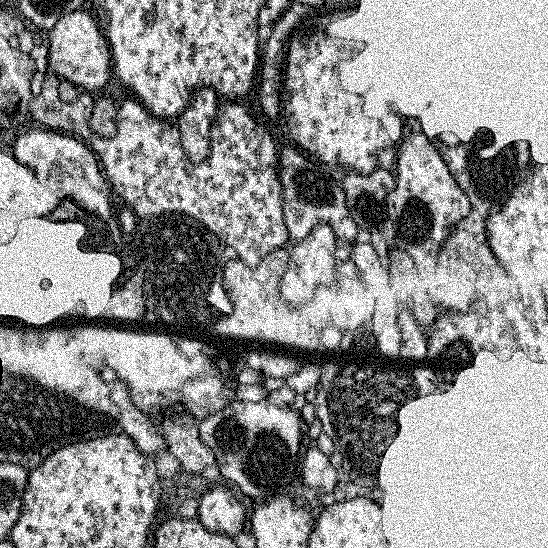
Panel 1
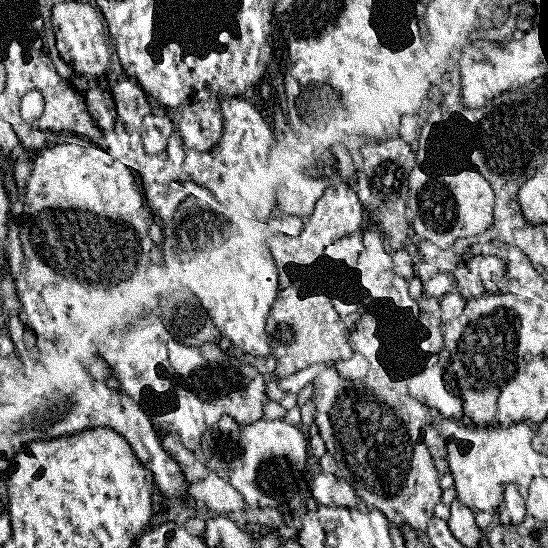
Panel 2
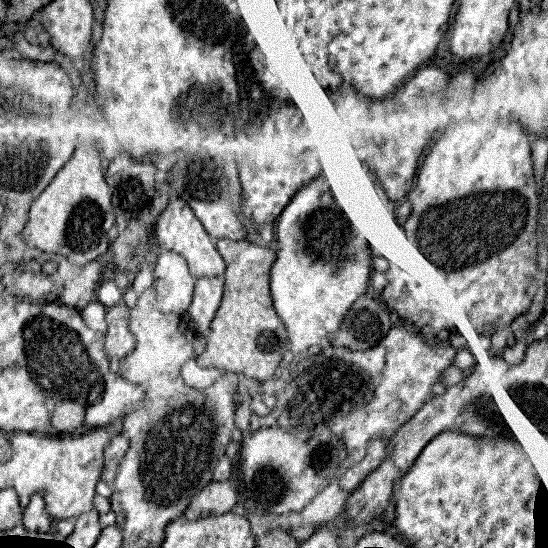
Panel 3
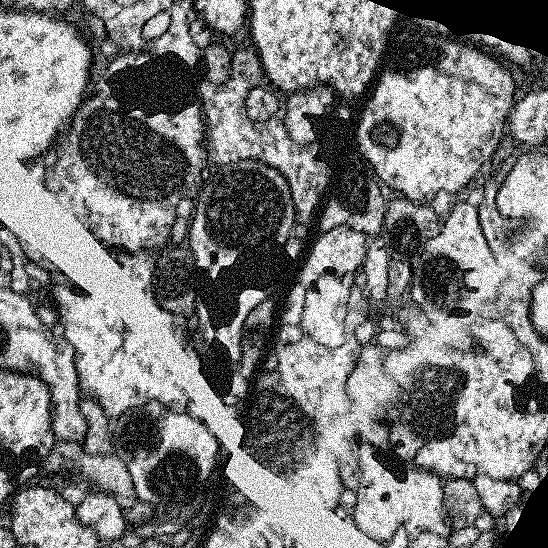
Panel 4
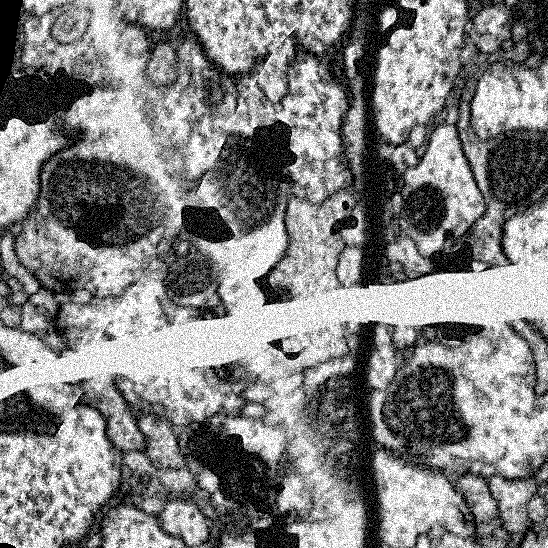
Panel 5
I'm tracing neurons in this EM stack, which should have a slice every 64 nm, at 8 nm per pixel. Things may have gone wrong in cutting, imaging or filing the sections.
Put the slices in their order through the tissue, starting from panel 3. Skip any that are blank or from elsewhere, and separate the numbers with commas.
3, 2, 4, 5, 1

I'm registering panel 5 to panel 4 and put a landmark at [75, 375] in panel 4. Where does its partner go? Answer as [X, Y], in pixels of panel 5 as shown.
[125, 394]

